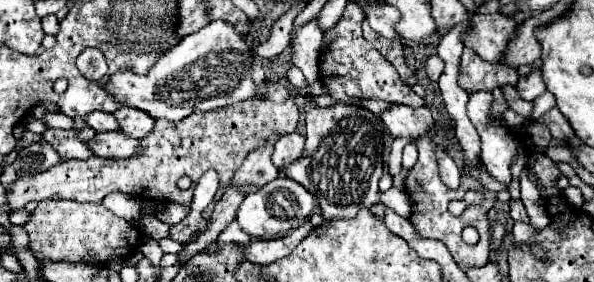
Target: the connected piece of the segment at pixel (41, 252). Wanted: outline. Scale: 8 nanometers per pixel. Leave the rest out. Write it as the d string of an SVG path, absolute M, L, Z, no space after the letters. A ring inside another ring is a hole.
M39 201L23 229L29 235L29 249L39 261L53 259L81 263L85 259L83 255L91 253L95 265L105 265L111 259L133 255L141 245L141 229L131 221L117 217L101 203Z

